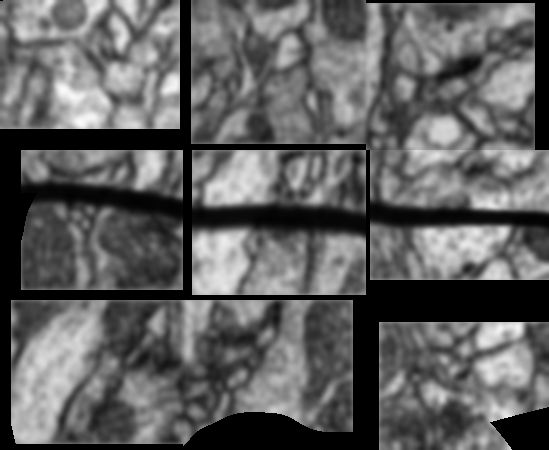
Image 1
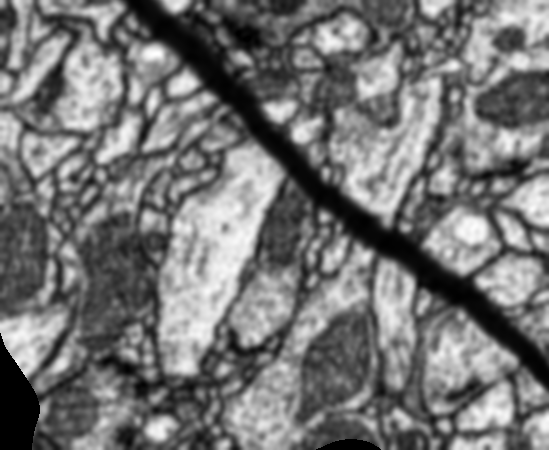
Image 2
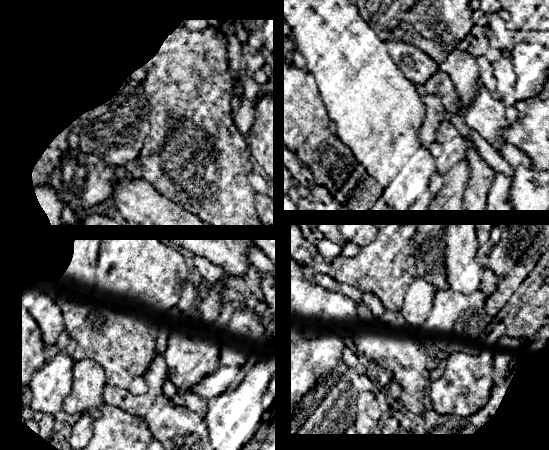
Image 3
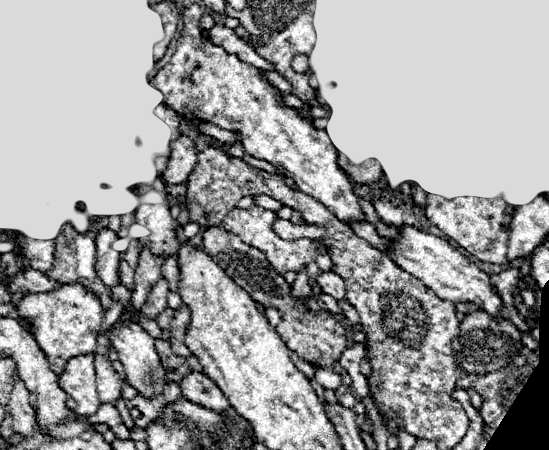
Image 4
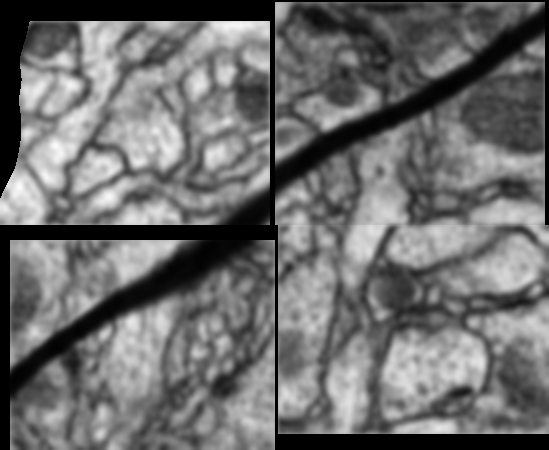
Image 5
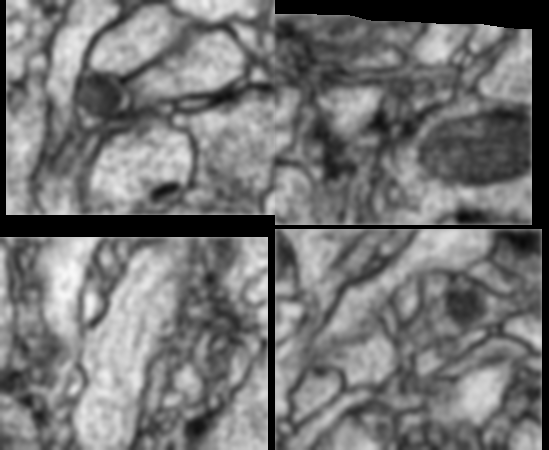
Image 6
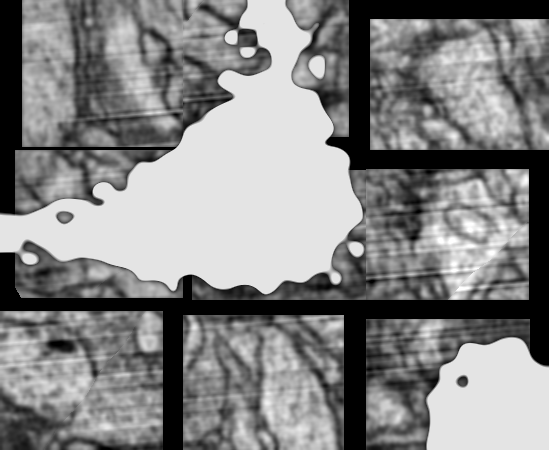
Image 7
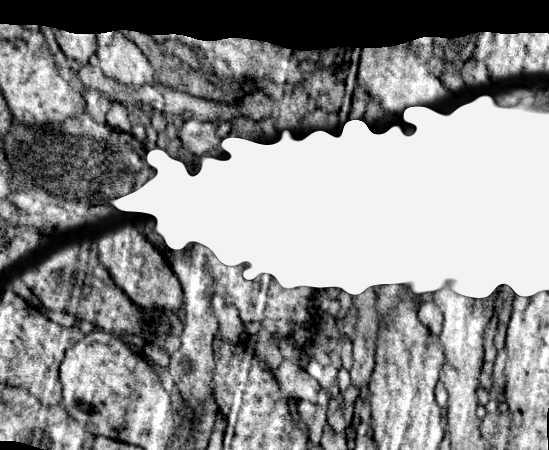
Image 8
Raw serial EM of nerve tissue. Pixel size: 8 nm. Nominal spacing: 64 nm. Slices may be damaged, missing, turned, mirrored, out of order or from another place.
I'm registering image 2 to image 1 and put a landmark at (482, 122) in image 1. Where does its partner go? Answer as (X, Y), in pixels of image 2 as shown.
(512, 229)

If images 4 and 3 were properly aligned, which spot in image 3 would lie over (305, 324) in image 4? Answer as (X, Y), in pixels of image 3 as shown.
(302, 120)

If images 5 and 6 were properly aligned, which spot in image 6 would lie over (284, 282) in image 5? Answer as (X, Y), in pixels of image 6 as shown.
(262, 357)

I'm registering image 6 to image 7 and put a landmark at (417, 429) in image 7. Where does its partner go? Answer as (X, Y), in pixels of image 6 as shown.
(383, 84)

